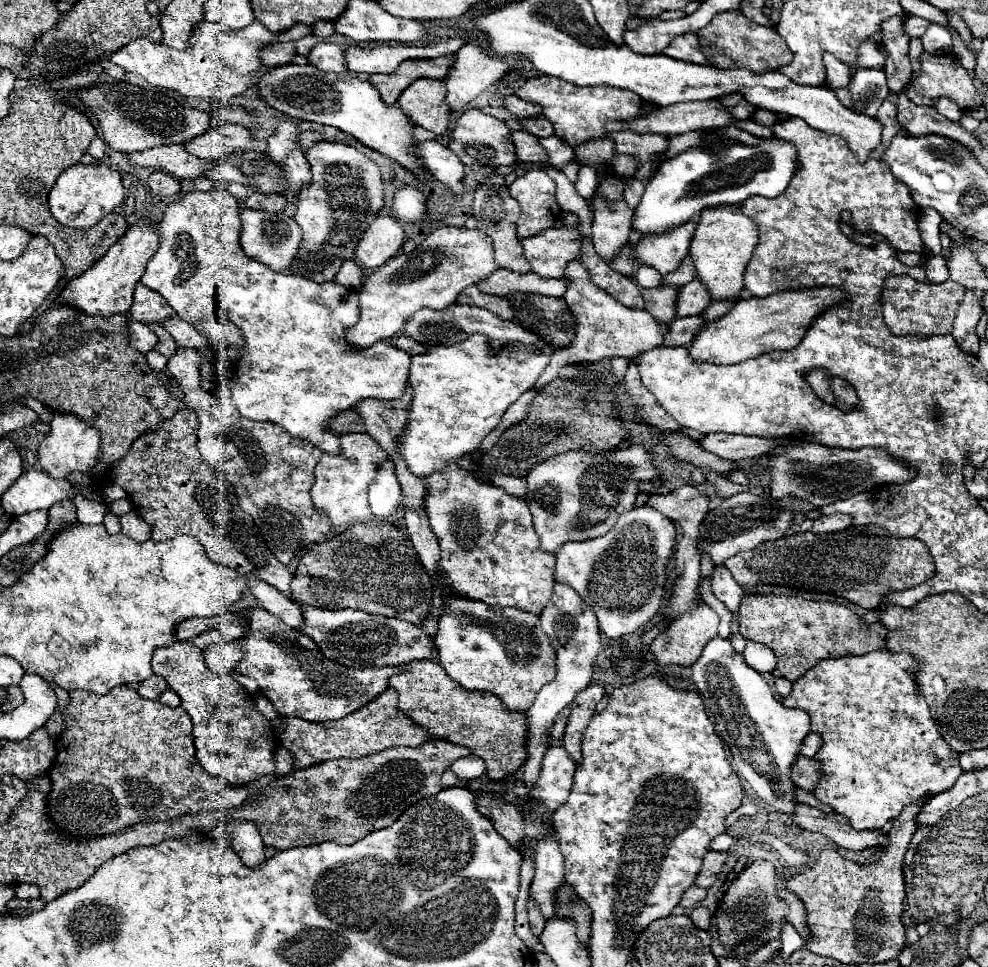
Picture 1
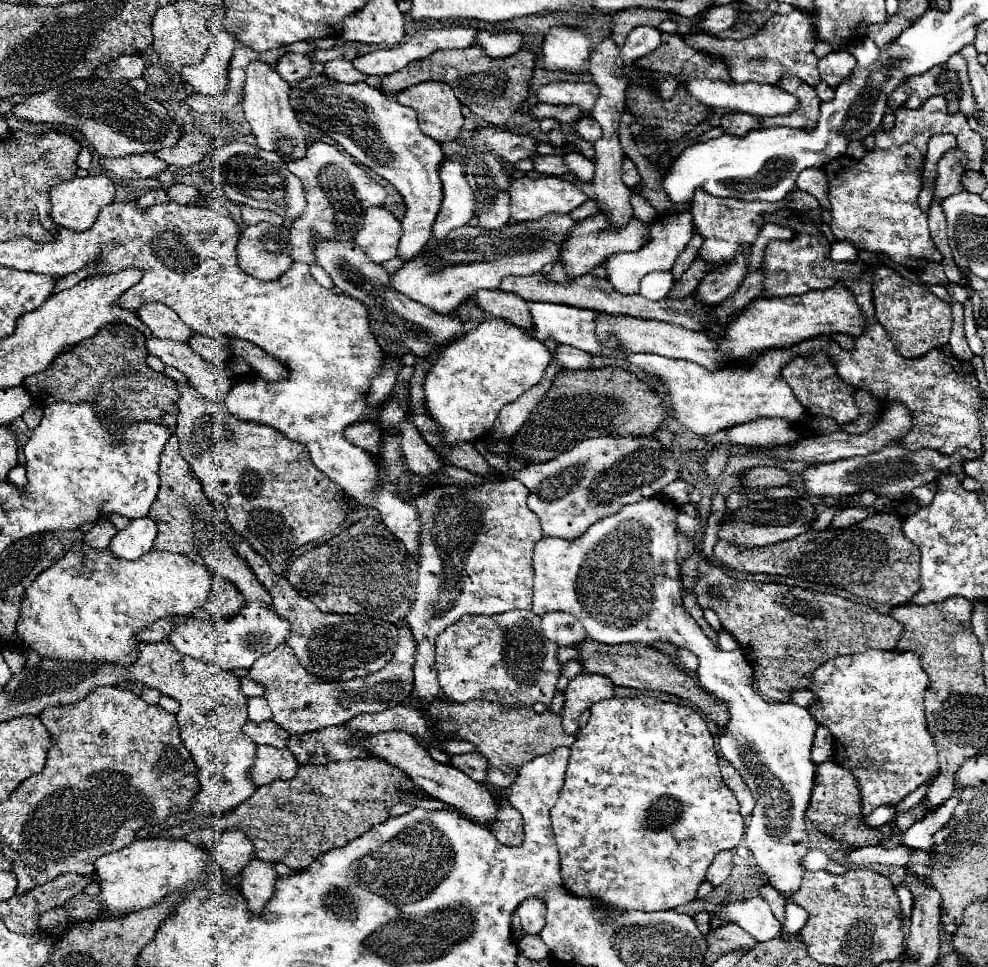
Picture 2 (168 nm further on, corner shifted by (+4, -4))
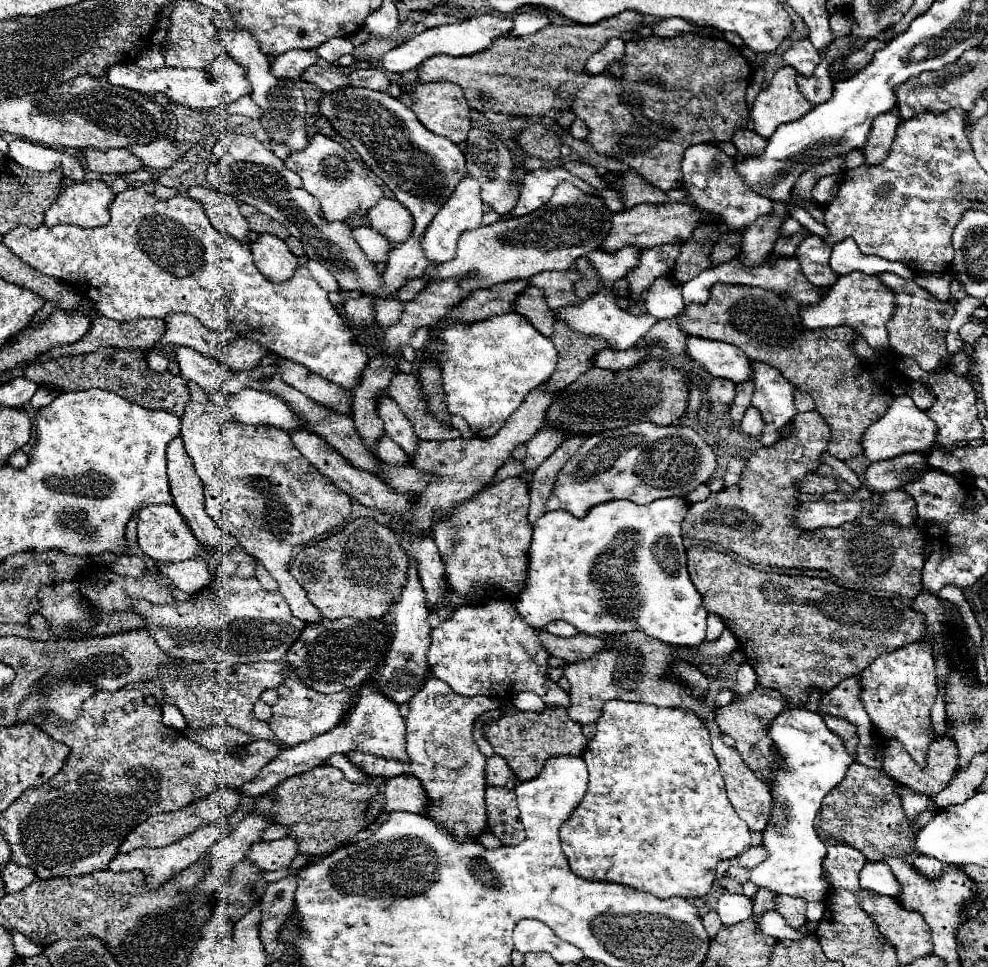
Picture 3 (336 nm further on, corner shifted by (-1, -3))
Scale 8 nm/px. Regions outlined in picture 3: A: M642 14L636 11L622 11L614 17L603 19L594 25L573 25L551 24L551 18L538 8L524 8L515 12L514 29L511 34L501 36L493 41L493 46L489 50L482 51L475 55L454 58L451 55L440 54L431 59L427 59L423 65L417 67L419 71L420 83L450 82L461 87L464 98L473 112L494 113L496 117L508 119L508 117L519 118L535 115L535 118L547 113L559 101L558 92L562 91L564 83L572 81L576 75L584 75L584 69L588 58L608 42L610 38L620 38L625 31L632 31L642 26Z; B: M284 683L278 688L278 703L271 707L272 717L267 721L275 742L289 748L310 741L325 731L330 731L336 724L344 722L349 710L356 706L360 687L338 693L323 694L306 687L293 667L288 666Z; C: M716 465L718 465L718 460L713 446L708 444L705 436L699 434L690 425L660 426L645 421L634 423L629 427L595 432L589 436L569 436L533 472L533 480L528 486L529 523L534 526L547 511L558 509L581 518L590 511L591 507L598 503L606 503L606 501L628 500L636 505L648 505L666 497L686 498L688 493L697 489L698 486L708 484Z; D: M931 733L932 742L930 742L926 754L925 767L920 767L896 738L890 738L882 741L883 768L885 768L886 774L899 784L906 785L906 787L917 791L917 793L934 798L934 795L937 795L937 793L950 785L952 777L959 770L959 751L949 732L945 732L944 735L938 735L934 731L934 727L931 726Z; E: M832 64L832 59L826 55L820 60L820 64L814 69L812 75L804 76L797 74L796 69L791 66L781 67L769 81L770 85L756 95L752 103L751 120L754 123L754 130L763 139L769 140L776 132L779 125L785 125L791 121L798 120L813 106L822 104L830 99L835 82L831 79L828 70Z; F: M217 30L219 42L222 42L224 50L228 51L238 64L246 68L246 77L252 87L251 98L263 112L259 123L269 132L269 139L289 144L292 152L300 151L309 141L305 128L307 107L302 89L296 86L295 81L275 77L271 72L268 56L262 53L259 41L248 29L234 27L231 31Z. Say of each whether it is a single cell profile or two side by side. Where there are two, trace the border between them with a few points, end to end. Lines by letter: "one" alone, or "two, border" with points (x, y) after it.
A: two, border (550, 24), (529, 35), (518, 36), (511, 34)
B: one
C: two, border (588, 436), (557, 472), (551, 493), (545, 503), (547, 510)
D: one
E: two, border (797, 74), (795, 82), (799, 92), (813, 105)
F: one

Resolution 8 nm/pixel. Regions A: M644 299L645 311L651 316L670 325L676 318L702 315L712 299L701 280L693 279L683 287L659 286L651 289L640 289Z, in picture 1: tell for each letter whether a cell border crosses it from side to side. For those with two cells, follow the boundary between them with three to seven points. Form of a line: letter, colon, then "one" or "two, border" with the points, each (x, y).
A: two, border (681, 287), (677, 292), (675, 302), (676, 316)

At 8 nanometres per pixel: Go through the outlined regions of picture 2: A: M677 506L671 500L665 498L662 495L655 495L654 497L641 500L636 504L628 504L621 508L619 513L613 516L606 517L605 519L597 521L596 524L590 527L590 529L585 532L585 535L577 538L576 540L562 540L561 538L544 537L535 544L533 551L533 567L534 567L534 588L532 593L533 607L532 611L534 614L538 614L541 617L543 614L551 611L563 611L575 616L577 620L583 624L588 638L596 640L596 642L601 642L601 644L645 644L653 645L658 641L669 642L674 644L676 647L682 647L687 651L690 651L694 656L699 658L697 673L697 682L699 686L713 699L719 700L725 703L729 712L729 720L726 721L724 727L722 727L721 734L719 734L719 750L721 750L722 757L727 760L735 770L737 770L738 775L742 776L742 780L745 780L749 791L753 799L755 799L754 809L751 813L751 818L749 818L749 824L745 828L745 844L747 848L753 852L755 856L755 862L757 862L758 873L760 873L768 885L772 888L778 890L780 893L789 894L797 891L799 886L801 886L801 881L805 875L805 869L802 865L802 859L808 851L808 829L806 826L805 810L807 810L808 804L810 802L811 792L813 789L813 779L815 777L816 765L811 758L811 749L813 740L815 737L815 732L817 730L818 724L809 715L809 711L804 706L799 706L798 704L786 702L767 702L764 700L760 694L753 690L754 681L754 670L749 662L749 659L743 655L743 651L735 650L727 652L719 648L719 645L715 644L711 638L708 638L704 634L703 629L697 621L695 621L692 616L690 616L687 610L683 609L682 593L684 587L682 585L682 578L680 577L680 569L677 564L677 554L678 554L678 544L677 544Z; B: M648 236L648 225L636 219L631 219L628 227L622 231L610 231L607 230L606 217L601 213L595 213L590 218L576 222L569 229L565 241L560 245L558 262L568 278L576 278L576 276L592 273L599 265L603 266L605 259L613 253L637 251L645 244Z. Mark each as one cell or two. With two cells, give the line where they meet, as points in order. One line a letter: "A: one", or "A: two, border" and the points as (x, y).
A: one
B: one

